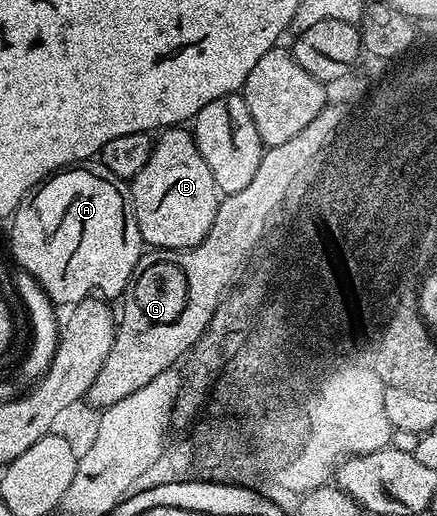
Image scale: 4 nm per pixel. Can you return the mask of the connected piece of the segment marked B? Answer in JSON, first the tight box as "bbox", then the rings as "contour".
{"bbox":[129,127,220,249],"contour":[[[171,127],[161,130],[152,147],[152,155],[148,155],[148,163],[144,163],[143,169],[132,178],[129,186],[140,235],[147,246],[156,249],[190,249],[200,244],[204,235],[208,235],[212,219],[216,219],[220,200],[216,179],[212,179],[212,171],[208,171],[208,163],[204,163],[204,155],[200,155],[189,128]]]}

